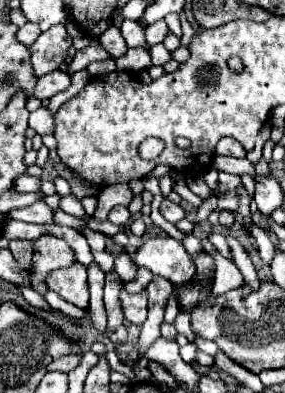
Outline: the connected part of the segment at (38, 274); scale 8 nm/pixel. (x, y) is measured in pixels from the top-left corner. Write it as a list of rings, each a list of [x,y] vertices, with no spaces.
[[[43,235],[39,241],[35,241],[35,255],[33,255],[33,273],[31,283],[37,293],[45,293],[45,277],[49,271],[59,267],[69,267],[75,263],[73,249],[67,243],[61,243],[61,239],[53,235]]]

